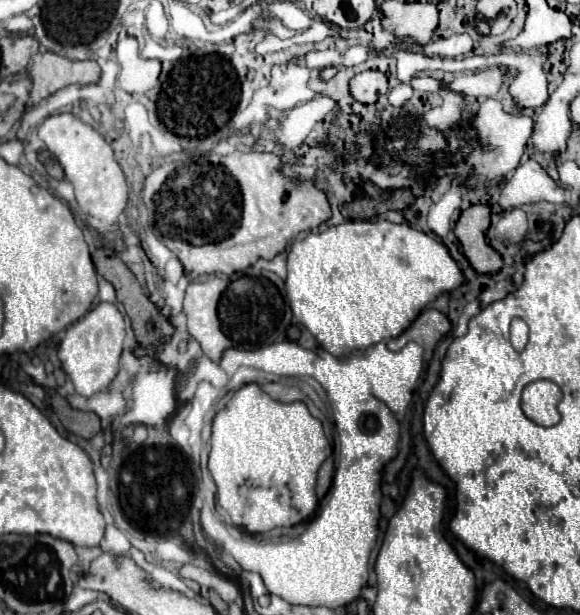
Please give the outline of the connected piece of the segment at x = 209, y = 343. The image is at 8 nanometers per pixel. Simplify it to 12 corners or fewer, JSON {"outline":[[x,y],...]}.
{"outline":[[221,280],[191,282],[187,334],[211,360],[237,346],[221,328]]}

